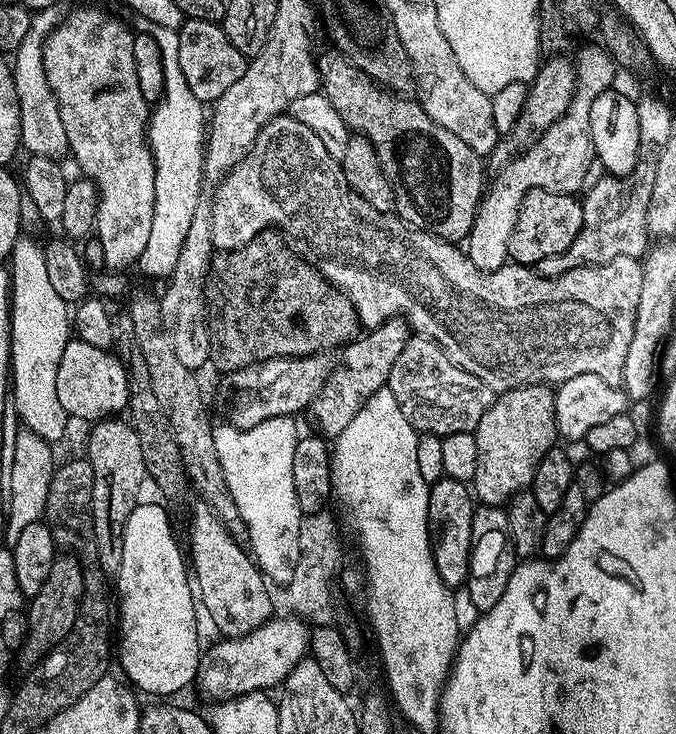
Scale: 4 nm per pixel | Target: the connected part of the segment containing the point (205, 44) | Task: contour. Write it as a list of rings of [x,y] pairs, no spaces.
[[[185,19],[178,30],[179,66],[186,75],[191,93],[203,104],[219,101],[222,94],[246,72],[249,59],[229,40],[220,24],[206,19]]]

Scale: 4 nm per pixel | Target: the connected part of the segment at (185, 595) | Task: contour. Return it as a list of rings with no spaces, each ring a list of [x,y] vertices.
[[[137,503],[130,518],[126,518],[126,526],[122,530],[122,566],[114,577],[114,584],[121,596],[118,637],[122,642],[124,664],[128,664],[130,675],[136,676],[135,687],[139,691],[149,692],[152,698],[172,698],[175,697],[172,696],[175,692],[180,692],[187,684],[193,683],[200,665],[202,641],[198,638],[196,629],[198,604],[190,583],[186,556],[184,558],[176,545],[176,536],[172,533],[171,522],[168,521],[168,508],[163,503],[157,503]]]

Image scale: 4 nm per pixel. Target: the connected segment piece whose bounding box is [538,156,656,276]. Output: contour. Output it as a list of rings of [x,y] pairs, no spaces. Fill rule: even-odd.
[[[642,156],[634,169],[624,176],[601,175],[581,201],[582,224],[574,242],[560,257],[543,260],[538,266],[541,275],[557,276],[580,267],[582,263],[605,264],[616,257],[643,257],[650,246],[647,216],[656,180],[655,170],[655,159]]]

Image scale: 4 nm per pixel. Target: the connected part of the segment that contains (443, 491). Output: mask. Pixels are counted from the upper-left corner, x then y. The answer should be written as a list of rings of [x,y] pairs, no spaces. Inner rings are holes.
[[[441,475],[437,484],[433,483],[428,490],[428,538],[432,542],[434,566],[449,589],[463,585],[468,579],[468,558],[472,555],[474,533],[472,522],[474,496],[469,485],[462,480],[455,480]]]

